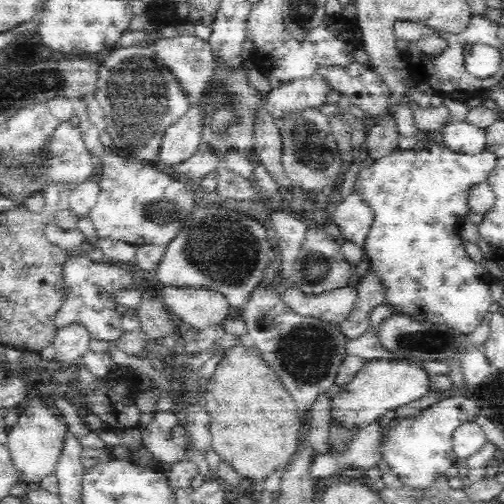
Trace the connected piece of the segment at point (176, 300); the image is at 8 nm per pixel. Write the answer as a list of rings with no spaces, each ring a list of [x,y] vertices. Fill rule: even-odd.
[[[164,287],[157,298],[166,311],[197,330],[220,325],[232,310],[224,295],[204,287]]]

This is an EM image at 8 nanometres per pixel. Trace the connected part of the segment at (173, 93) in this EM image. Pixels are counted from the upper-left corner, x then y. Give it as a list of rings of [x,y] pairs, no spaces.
[[[152,44],[117,47],[109,52],[108,57],[99,66],[94,94],[105,116],[106,128],[112,139],[111,149],[118,155],[133,156],[145,162],[157,164],[159,147],[162,144],[163,131],[182,118],[189,109],[188,91],[181,86],[180,79],[172,73],[157,55]]]

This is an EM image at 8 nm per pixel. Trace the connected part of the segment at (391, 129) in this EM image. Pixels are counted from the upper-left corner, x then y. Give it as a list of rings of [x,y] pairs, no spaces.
[[[392,115],[378,118],[377,123],[367,130],[363,149],[367,151],[370,158],[378,160],[383,156],[392,154],[399,150],[396,121]]]

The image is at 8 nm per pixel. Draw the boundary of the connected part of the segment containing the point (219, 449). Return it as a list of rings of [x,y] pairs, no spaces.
[[[251,343],[231,346],[216,366],[209,389],[206,390],[206,412],[210,417],[211,446],[221,461],[231,464],[244,482],[254,485],[264,481],[274,470],[282,468],[292,458],[299,438],[299,414],[292,396],[286,392],[278,376]]]

